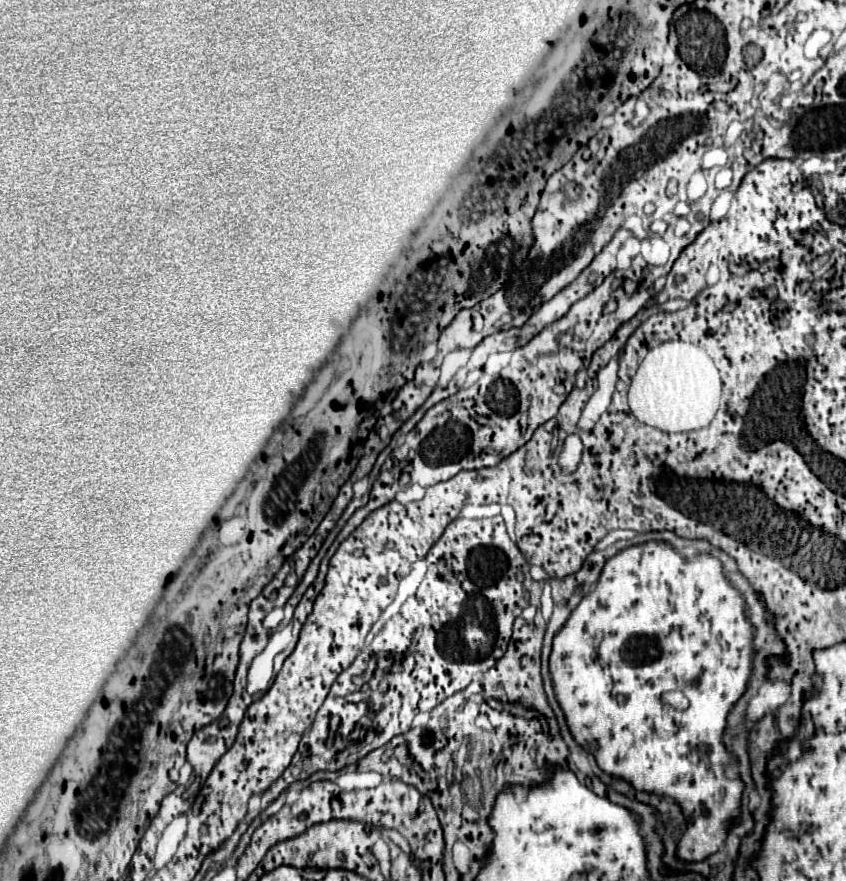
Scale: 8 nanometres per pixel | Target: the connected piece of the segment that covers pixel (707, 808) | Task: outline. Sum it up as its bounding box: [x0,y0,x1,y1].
[549,542,755,862]

